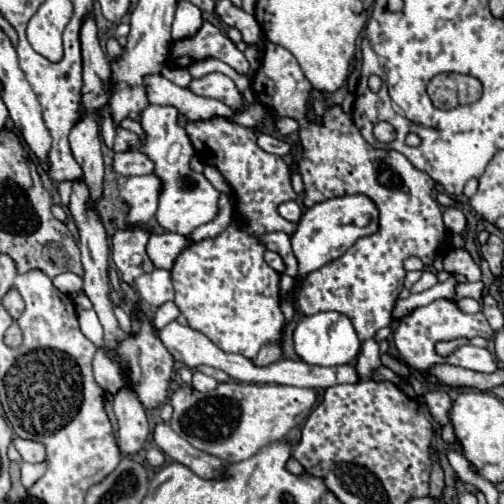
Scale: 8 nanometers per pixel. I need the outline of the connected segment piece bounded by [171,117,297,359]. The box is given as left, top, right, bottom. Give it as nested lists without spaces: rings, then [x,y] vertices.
[[[229,119],[193,121],[185,129],[199,159],[217,167],[229,181],[235,193],[237,215],[221,235],[191,243],[177,257],[171,269],[175,305],[187,317],[189,327],[207,335],[219,349],[255,359],[263,345],[281,339],[285,325],[279,307],[279,273],[263,261],[265,247],[257,237],[271,231],[283,231],[287,235],[295,231],[295,223],[285,221],[277,213],[281,203],[297,199],[289,181],[289,167],[279,155],[257,147],[255,129],[245,129]]]

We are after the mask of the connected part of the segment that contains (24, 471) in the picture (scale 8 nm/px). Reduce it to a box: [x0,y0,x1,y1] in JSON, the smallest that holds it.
[21,463,47,489]

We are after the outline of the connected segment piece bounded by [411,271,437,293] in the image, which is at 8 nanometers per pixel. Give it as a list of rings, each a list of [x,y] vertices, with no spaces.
[[[423,271],[423,277],[411,287],[411,293],[421,293],[421,291],[425,291],[425,289],[431,289],[435,283],[437,283],[435,273],[431,273],[431,271]]]

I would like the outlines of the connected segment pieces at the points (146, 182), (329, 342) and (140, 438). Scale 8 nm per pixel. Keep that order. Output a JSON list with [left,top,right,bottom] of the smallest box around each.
[[117,175,161,225],[293,311,361,367],[113,389,151,457]]

